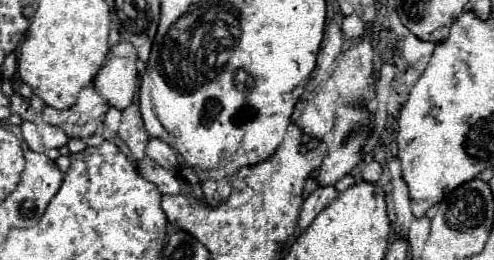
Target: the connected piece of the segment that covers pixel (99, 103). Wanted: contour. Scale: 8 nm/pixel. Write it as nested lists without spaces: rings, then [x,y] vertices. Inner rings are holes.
[[[88,84],[80,90],[76,102],[70,108],[56,110],[52,106],[46,106],[40,112],[40,120],[44,124],[60,126],[70,138],[86,138],[94,134],[98,124],[104,120],[108,106],[110,104],[98,94],[98,90]]]

